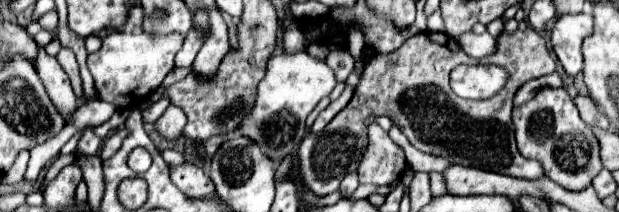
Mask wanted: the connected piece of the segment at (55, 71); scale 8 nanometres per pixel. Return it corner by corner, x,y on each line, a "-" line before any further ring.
42,48
36,60
36,72
56,108
60,108
60,116
64,116
64,122
70,122
76,108
78,108
78,98
72,92
72,86
68,84
68,76
58,64
56,56
48,56

